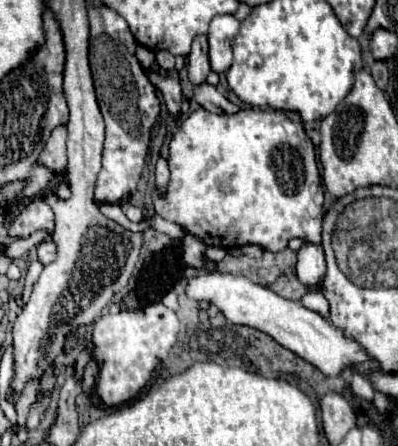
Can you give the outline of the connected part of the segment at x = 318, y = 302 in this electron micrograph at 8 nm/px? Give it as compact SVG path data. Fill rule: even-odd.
M310 289L304 297L302 297L302 305L308 307L310 311L316 311L320 313L324 319L330 317L330 305L326 301L326 297L318 291L318 289Z

